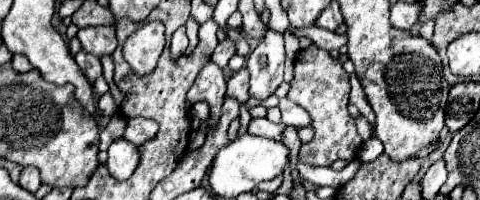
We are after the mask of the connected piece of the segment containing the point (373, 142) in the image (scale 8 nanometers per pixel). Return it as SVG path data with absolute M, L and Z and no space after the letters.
M376 137L363 142L360 147L360 160L362 162L374 161L384 151L383 144Z

